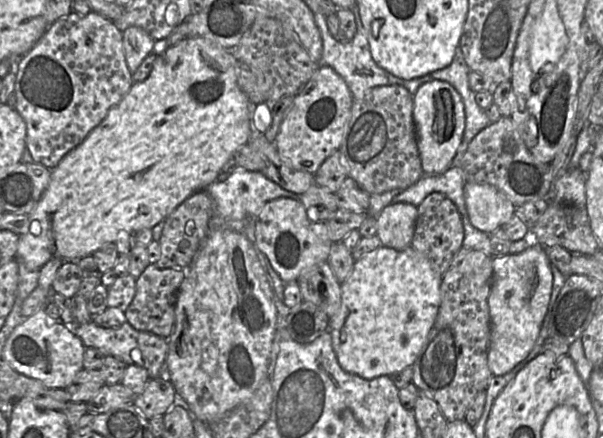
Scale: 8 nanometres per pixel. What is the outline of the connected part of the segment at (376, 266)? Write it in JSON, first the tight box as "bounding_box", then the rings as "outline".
{"bounding_box":[329,245,442,379],"outline":[[[384,245],[368,252],[354,262],[351,274],[341,283],[341,306],[338,312],[329,318],[329,332],[332,337],[332,347],[337,360],[342,369],[348,373],[358,375],[364,379],[373,379],[382,375],[391,376],[403,369],[412,366],[418,357],[437,317],[441,302],[441,282],[442,276],[435,272],[425,256],[414,249],[412,246],[404,250],[396,250]]]}

